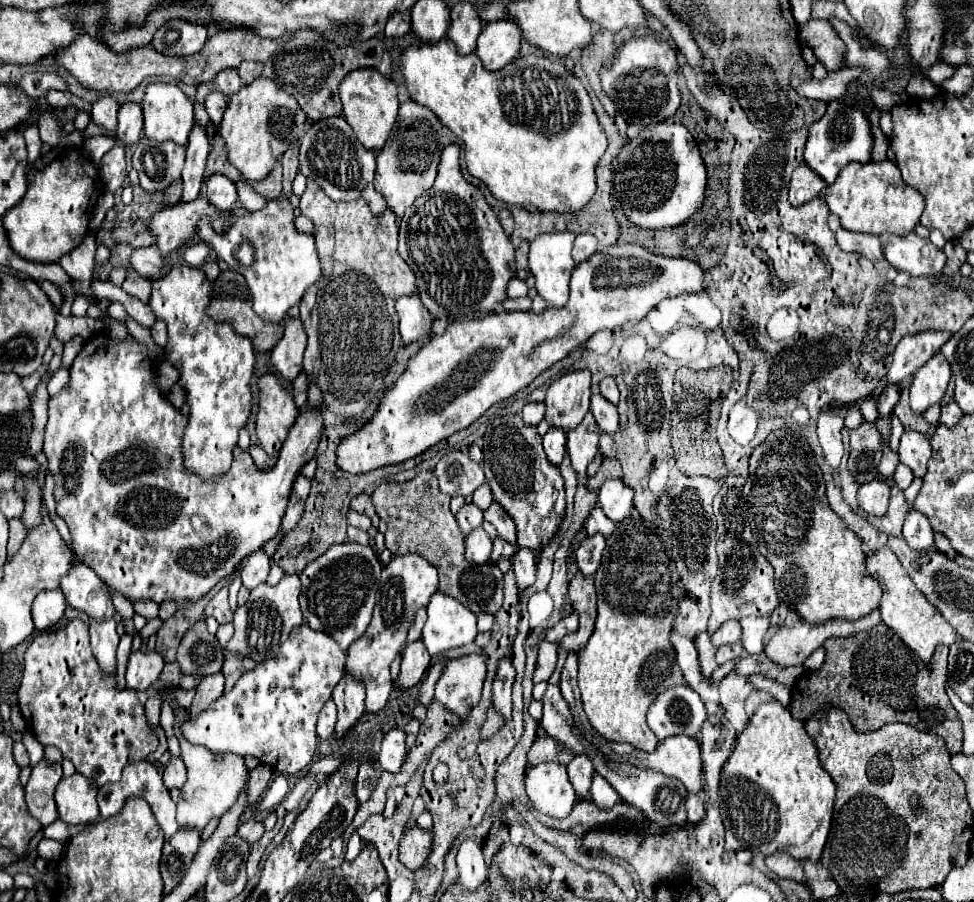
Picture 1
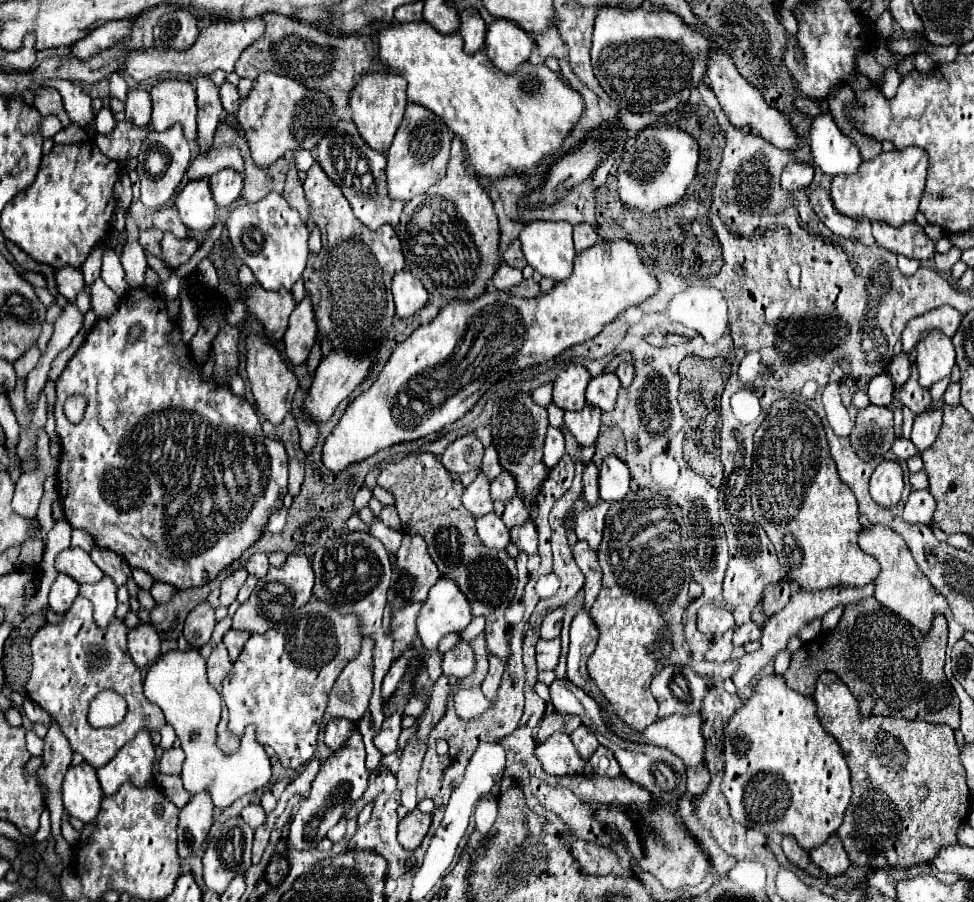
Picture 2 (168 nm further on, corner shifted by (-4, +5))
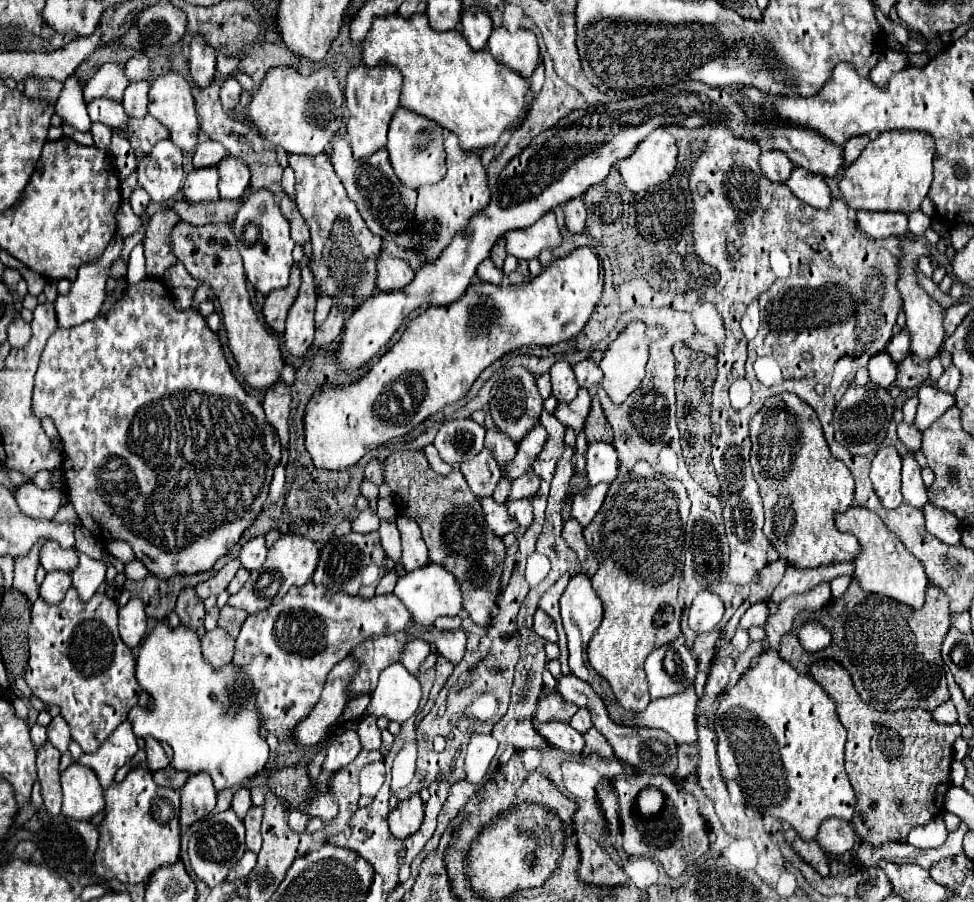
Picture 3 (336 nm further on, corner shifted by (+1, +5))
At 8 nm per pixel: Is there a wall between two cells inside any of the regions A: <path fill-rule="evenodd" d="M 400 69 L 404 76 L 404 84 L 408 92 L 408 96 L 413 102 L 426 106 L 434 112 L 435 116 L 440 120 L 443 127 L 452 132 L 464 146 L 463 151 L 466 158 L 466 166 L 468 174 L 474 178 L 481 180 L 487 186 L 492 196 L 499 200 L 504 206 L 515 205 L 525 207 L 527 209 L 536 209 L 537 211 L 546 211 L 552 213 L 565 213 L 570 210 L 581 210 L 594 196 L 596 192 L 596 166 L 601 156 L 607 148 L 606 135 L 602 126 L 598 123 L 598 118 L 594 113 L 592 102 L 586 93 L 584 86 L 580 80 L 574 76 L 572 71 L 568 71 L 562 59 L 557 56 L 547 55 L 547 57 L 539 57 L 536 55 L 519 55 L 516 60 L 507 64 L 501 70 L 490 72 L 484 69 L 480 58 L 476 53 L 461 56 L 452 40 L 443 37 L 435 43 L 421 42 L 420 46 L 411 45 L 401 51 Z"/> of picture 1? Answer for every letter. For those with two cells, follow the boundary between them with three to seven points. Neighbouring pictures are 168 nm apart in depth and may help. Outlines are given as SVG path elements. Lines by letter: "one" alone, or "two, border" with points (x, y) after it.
A: one

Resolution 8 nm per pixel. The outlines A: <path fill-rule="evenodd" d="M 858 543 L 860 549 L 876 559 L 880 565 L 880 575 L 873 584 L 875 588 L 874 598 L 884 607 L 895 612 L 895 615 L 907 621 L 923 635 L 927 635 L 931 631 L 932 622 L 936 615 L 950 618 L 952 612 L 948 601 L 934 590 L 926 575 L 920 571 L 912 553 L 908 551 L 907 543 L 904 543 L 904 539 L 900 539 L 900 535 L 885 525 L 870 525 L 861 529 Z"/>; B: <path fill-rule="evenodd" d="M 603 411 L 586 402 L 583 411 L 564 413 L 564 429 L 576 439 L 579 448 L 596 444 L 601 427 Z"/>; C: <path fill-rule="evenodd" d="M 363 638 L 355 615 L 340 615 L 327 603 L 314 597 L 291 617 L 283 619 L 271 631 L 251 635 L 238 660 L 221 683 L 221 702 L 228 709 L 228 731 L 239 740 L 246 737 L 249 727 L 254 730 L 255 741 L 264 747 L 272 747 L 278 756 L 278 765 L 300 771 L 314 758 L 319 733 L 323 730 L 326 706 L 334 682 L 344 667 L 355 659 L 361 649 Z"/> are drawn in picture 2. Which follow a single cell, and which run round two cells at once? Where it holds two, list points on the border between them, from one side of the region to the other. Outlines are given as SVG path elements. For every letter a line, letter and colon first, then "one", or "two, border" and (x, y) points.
A: one
B: one
C: one

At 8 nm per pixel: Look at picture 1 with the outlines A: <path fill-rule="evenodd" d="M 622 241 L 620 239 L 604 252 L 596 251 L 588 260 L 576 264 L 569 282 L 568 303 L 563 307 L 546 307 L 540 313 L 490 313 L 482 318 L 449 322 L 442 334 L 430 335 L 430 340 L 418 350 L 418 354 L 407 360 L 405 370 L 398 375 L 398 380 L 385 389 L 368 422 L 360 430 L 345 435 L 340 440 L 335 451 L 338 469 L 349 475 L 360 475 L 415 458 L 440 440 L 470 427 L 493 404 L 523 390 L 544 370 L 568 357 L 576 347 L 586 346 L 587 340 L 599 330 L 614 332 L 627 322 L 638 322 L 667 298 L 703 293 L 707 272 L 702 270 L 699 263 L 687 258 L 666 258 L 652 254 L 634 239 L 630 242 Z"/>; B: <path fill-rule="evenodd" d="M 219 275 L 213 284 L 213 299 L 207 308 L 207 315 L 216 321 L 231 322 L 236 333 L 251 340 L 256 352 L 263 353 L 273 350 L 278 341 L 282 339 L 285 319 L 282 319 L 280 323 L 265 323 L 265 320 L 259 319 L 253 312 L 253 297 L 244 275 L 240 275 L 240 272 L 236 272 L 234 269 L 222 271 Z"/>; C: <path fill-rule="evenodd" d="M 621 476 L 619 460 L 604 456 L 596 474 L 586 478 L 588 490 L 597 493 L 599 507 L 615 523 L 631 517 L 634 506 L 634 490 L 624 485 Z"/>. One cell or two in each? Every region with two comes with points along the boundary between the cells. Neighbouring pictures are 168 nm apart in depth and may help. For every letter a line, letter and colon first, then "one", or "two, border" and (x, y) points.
A: one
B: one
C: two, border (620, 479), (606, 479), (597, 489), (597, 493)

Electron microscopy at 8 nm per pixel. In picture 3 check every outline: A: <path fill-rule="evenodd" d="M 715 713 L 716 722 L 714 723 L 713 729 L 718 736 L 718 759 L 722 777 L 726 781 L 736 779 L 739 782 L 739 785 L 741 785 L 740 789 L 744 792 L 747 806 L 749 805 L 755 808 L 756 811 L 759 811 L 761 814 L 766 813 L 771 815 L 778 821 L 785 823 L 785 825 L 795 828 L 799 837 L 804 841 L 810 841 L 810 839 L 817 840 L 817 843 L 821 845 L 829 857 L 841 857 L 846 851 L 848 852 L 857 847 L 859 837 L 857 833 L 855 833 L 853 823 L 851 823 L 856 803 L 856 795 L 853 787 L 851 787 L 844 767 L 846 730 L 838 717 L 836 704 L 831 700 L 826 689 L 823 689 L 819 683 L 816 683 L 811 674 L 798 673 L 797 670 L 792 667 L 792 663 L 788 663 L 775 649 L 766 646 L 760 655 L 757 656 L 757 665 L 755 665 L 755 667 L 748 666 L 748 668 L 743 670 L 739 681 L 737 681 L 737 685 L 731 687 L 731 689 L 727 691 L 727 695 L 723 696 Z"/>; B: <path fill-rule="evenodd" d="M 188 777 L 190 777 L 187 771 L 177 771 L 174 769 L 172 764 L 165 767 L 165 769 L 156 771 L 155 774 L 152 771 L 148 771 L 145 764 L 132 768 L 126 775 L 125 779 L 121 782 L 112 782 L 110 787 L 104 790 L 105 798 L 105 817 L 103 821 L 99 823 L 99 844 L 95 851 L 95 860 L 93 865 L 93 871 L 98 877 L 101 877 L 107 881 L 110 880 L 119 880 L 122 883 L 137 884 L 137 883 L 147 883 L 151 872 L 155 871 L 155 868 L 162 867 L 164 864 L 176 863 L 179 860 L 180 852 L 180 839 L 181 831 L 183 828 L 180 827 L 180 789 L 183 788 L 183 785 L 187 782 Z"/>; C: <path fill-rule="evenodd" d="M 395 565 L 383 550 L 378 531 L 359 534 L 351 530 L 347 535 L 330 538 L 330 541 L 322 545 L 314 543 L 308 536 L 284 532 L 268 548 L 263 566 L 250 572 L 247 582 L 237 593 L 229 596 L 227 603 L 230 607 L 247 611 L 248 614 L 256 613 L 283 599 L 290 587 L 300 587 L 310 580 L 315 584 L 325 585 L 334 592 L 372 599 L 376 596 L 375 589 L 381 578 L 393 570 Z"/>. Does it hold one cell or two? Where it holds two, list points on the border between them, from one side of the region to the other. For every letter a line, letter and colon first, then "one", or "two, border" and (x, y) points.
A: two, border (850, 820), (829, 817), (818, 828), (814, 838)
B: two, border (154, 774), (152, 776), (159, 784), (175, 787), (179, 790)
C: two, border (319, 545), (319, 558), (312, 573), (312, 579)

